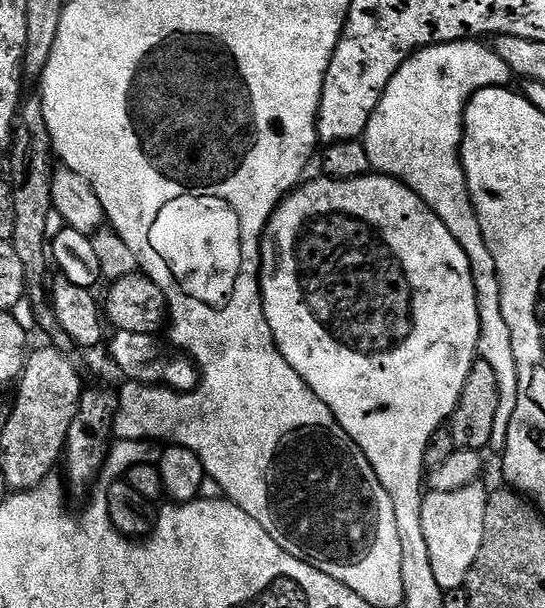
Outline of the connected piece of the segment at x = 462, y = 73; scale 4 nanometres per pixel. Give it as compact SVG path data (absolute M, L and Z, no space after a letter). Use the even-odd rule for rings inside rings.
M477 39L468 41L444 41L442 45L426 45L418 49L395 71L391 83L387 83L385 92L381 94L379 103L367 123L363 140L367 147L367 155L371 159L373 169L378 174L394 177L402 181L408 189L415 191L427 203L427 207L455 235L459 247L467 255L471 263L471 271L475 279L475 295L479 303L479 319L481 320L480 360L491 363L491 371L495 371L499 379L499 411L495 415L495 431L491 431L489 449L504 454L507 443L507 431L511 419L515 415L517 396L519 395L519 371L515 363L515 351L511 347L511 331L507 327L507 319L503 319L501 310L501 284L495 267L495 259L483 239L483 231L479 227L477 212L469 194L469 184L465 178L465 168L461 165L461 136L465 133L465 109L469 100L481 89L496 89L510 84L511 74L507 63L488 44Z

